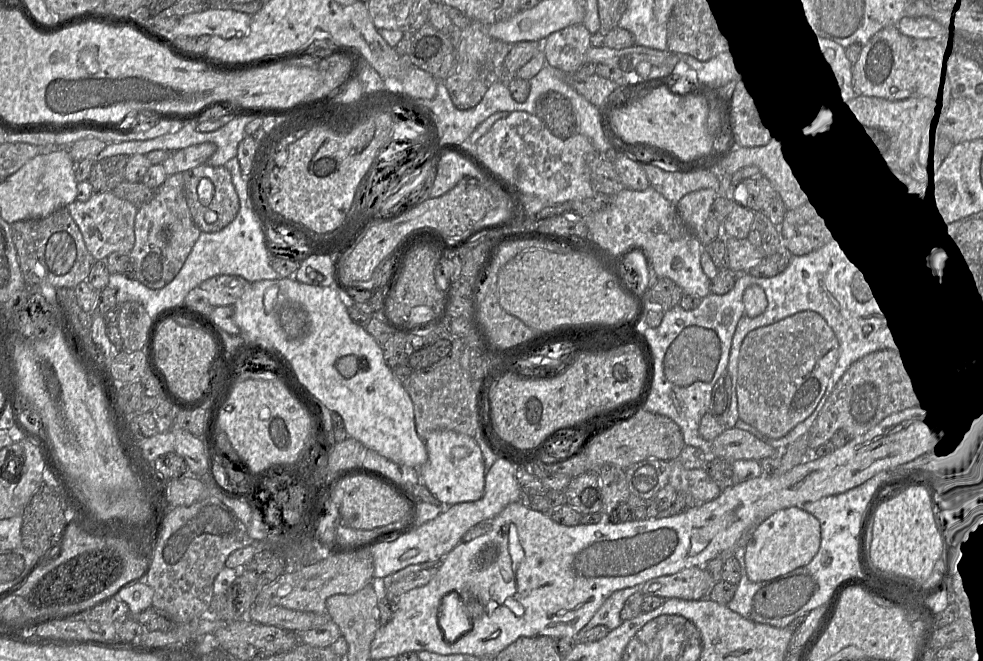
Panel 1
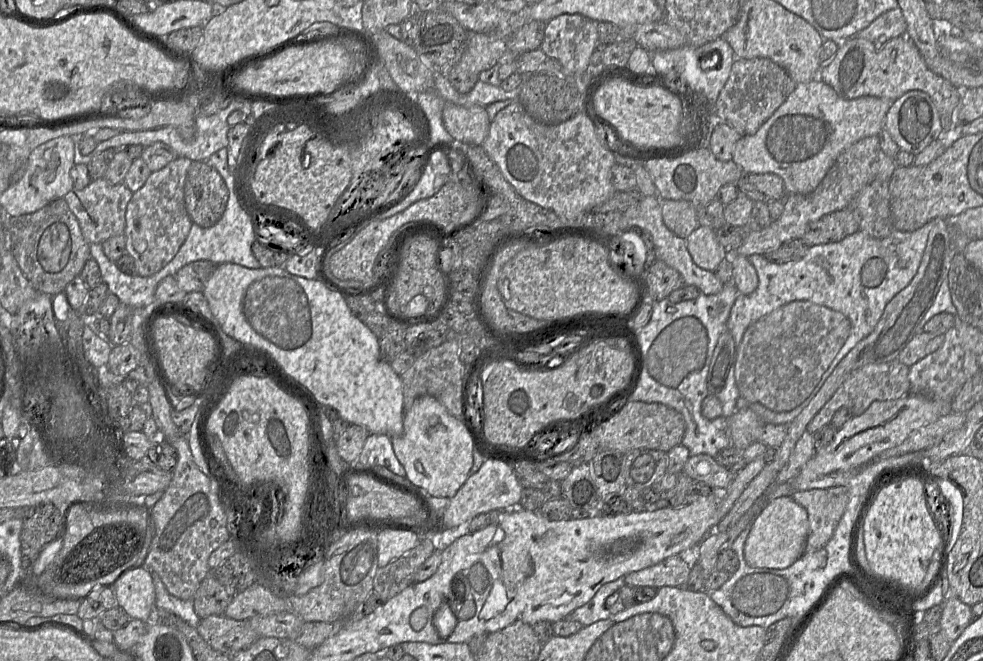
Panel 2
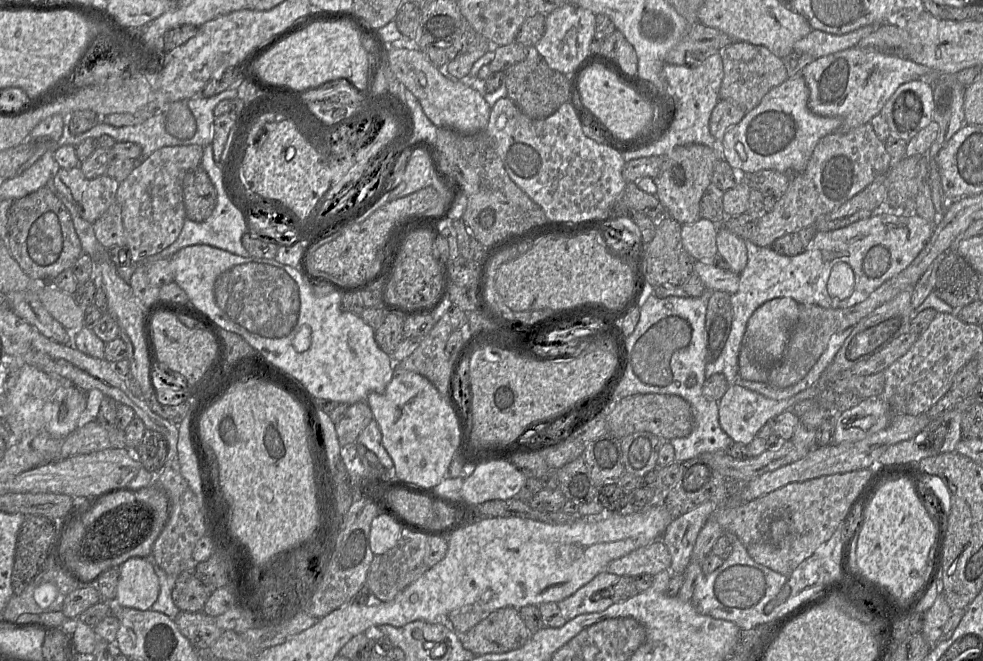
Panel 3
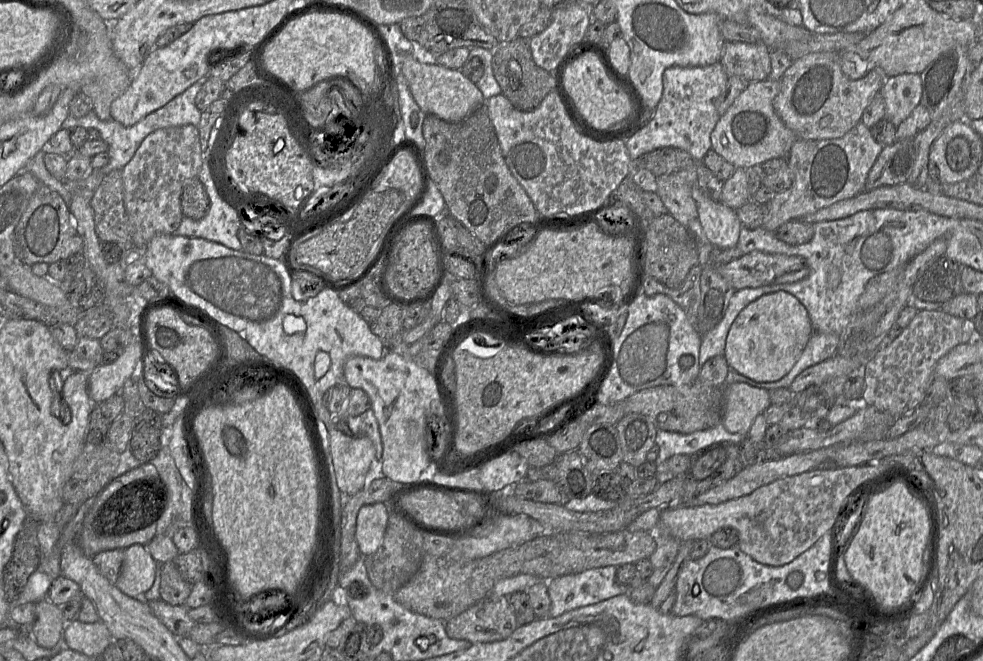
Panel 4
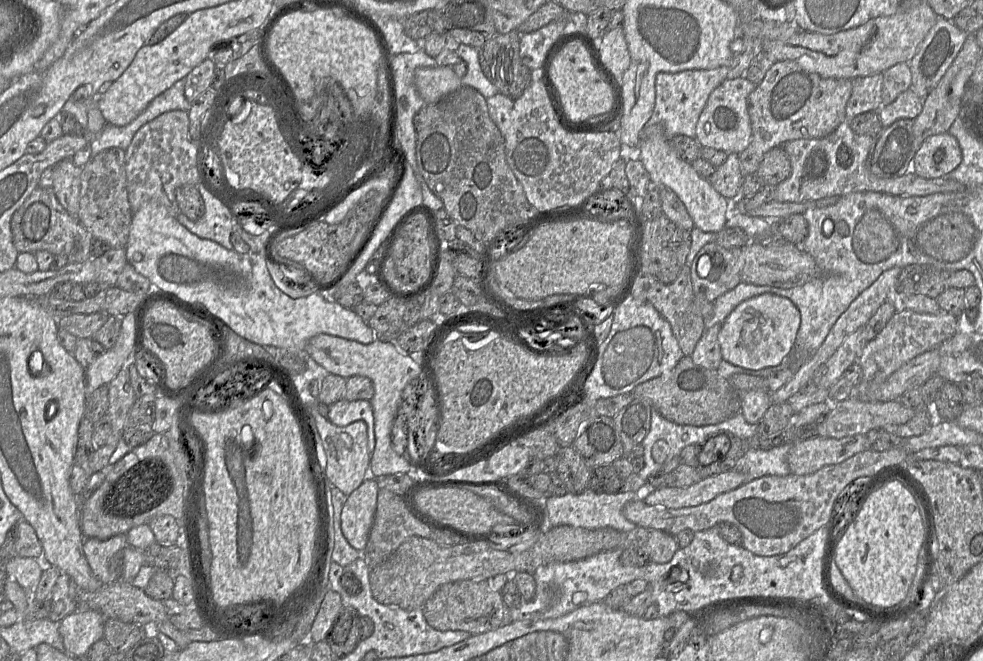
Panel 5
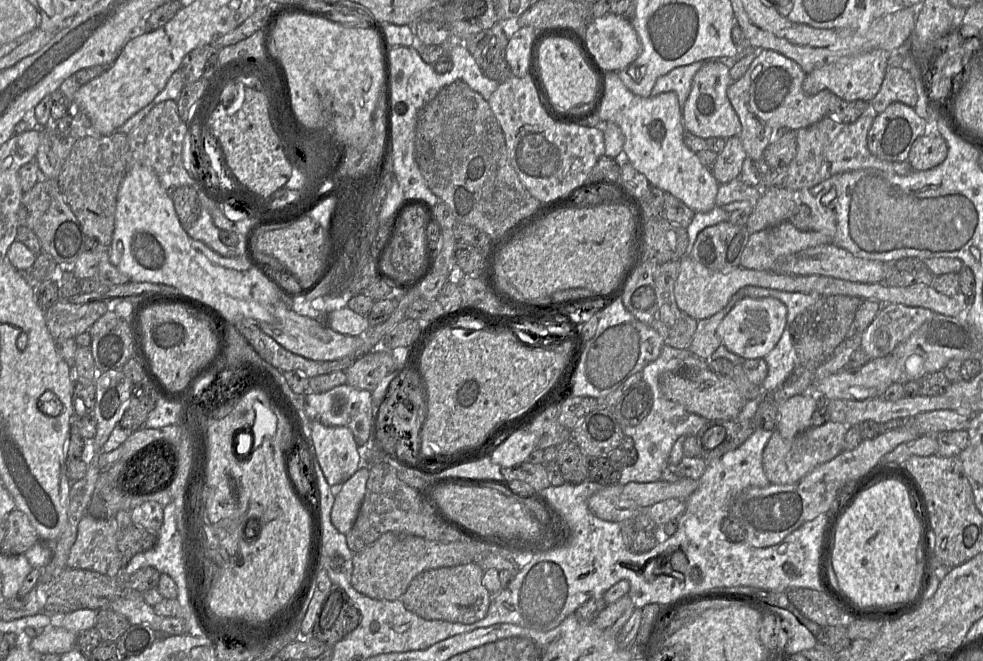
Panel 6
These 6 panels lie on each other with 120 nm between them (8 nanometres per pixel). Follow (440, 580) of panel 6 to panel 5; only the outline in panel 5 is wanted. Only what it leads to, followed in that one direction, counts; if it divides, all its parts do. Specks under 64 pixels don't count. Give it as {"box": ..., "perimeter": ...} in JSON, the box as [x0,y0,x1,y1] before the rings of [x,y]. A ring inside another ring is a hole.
{"box":[421,580,508,634],"perimeter":[[[460,580],[438,588],[421,607],[427,623],[439,631],[463,630],[481,634],[508,624],[508,607],[500,591],[494,591],[488,580]]]}

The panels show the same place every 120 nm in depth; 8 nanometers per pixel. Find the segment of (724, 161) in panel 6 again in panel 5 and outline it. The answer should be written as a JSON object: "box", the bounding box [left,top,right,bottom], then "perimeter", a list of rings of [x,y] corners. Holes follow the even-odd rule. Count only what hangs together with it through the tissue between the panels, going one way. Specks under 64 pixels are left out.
{"box":[710,153,744,200],"perimeter":[[[728,153],[725,163],[716,169],[710,178],[710,184],[726,199],[738,200],[742,196],[744,183],[739,154]]]}

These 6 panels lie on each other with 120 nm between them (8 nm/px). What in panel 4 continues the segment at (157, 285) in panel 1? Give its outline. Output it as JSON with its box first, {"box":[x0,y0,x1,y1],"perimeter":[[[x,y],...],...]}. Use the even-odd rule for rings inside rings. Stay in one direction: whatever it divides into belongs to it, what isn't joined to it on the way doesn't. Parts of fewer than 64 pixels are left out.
{"box":[122,125,202,249],"perimeter":[[[194,125],[161,128],[150,133],[133,158],[122,170],[124,204],[132,226],[132,243],[145,249],[157,234],[172,234],[179,227],[182,188],[187,179],[196,177],[202,166],[199,130]]]}

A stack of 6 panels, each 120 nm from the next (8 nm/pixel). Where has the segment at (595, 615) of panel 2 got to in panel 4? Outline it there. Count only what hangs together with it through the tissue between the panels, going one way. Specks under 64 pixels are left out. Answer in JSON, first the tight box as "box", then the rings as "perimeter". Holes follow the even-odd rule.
{"box":[546,566,634,617],"perimeter":[[[606,566],[548,580],[546,586],[551,600],[549,617],[627,594],[634,589],[619,585],[616,572],[617,567]]]}

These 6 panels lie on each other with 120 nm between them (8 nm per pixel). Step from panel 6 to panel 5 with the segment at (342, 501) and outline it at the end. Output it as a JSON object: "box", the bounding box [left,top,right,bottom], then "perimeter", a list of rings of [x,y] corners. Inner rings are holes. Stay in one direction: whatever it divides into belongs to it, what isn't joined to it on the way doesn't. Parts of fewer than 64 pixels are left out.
{"box":[341,478,379,552],"perimeter":[[[366,478],[344,503],[341,529],[352,547],[363,552],[374,521],[379,487],[375,478]]]}

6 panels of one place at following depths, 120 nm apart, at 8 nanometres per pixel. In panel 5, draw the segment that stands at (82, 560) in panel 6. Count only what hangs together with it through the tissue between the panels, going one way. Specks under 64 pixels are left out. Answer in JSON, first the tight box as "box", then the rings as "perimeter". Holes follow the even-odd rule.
{"box":[83,534,128,584],"perimeter":[[[122,534],[108,539],[84,538],[83,551],[87,562],[103,584],[113,583],[121,577],[124,551],[128,546]]]}

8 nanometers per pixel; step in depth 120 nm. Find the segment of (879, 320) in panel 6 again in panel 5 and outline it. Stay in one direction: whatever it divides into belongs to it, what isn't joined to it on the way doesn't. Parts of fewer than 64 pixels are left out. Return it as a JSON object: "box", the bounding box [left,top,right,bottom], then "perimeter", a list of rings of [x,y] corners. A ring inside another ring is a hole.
{"box":[860,308,959,383],"perimeter":[[[900,308],[887,323],[885,328],[863,349],[860,365],[864,381],[881,383],[889,378],[913,358],[938,347],[959,331],[959,318],[948,313],[937,314],[916,312]]]}

